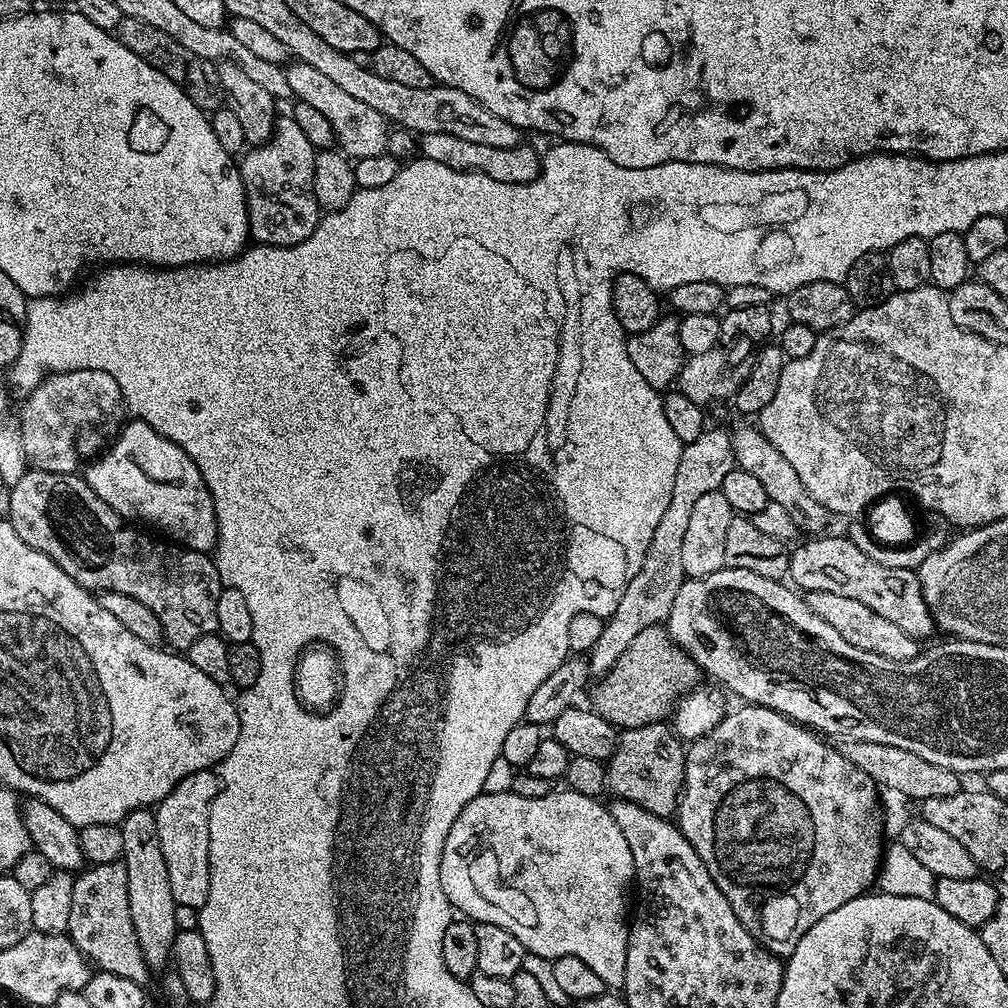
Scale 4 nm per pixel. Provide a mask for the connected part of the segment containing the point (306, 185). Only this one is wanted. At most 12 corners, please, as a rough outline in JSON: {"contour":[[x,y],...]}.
{"contour":[[284,114],[238,167],[256,244],[294,246],[322,215],[317,151]]}

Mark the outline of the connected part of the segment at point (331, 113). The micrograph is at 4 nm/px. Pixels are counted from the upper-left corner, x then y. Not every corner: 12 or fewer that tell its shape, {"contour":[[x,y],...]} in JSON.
{"contour":[[314,66],[284,68],[296,100],[330,122],[339,151],[358,161],[389,147],[378,110]]}

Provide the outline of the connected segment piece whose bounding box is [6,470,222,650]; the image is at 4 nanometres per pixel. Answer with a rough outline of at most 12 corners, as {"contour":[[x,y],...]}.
{"contour":[[29,470],[6,516],[169,649],[217,631],[216,561],[151,540],[76,472]]}

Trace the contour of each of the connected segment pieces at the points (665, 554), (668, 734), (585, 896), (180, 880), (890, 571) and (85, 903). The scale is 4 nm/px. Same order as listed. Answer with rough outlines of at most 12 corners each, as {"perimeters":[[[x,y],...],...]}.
{"perimeters":[[[731,435],[681,447],[670,506],[587,657],[611,670],[667,621],[686,579],[682,541],[702,494],[735,467]],[[663,721],[623,729],[609,793],[670,818],[685,745]],[[481,792],[440,881],[623,989],[634,854],[595,796]],[[215,771],[182,778],[154,808],[181,909],[210,890]],[[847,535],[791,549],[805,593],[855,598],[918,641],[934,632],[913,569],[882,566]],[[123,859],[73,879],[66,933],[99,971],[147,985]]]}

